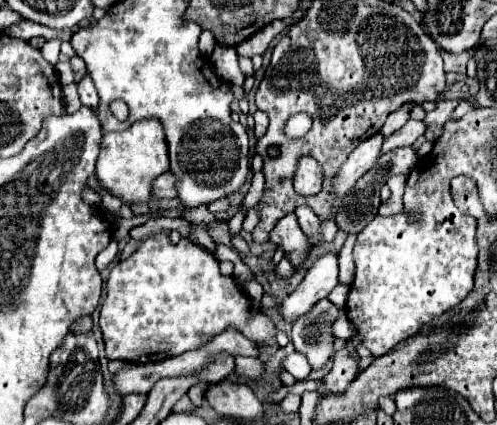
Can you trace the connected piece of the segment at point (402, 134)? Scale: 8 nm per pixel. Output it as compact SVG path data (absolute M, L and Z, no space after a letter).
M407 121L399 131L395 131L393 135L385 137L385 143L381 145L381 153L389 153L397 147L403 145L413 145L417 137L421 137L425 133L425 123L423 121Z

